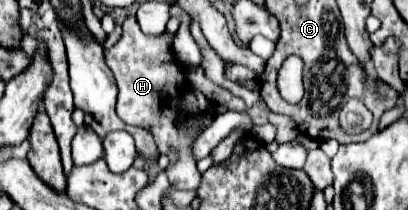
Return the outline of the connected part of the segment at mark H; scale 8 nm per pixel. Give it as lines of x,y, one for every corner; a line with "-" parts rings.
129,16
123,22
121,40
113,48
105,50
105,62
111,68
119,86
117,98
119,118
131,126
151,126
157,146
163,154
173,146
179,152
179,160
175,162
175,166
167,170
171,186
177,190
197,190
201,174
191,156
191,142
195,138
179,134
179,126
189,120
189,116
183,110
179,110
181,94
189,88
189,84
185,70
175,60
171,42
173,40
167,34
145,36
137,26
135,16

